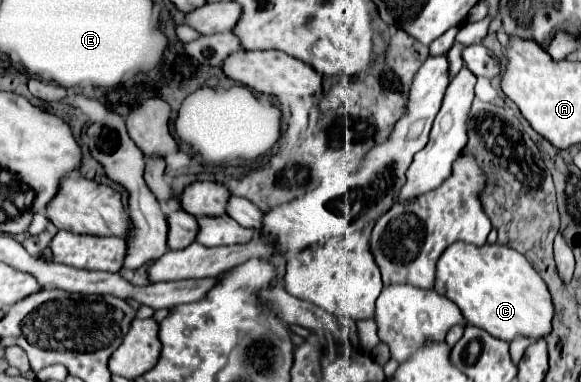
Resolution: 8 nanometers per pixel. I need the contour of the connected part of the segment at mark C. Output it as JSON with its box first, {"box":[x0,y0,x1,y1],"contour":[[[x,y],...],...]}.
{"box":[434,241,554,341],"contour":[[[458,241],[448,245],[436,265],[434,291],[454,301],[468,325],[482,327],[502,341],[512,341],[518,335],[540,339],[550,333],[554,309],[546,283],[528,259],[510,247],[488,243],[474,247]]]}

